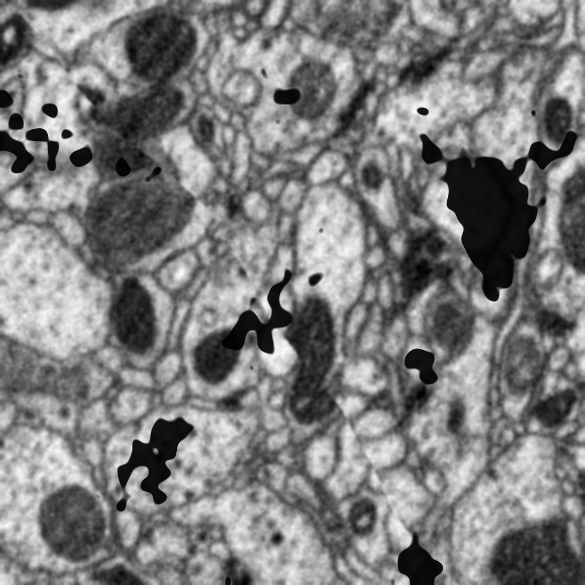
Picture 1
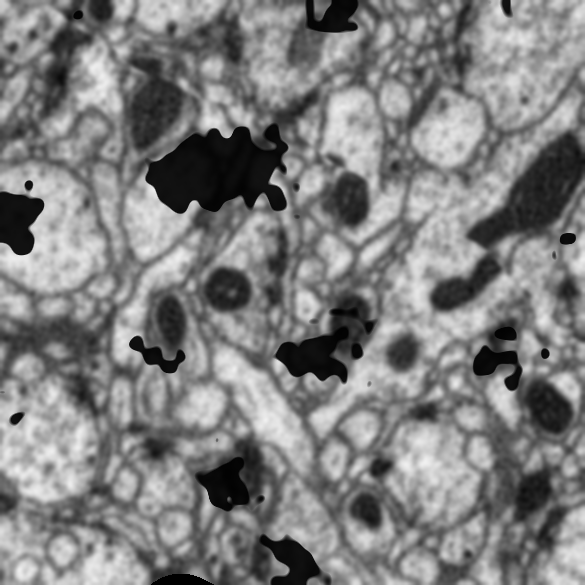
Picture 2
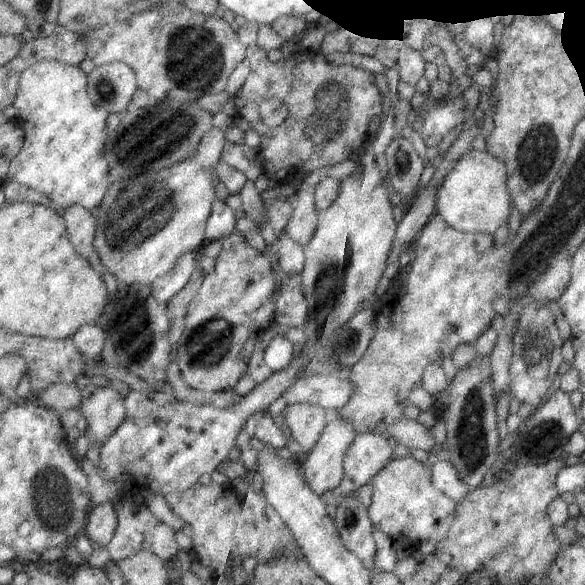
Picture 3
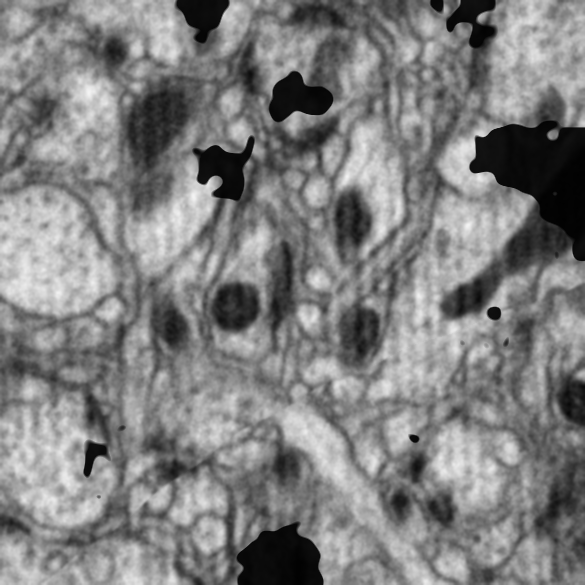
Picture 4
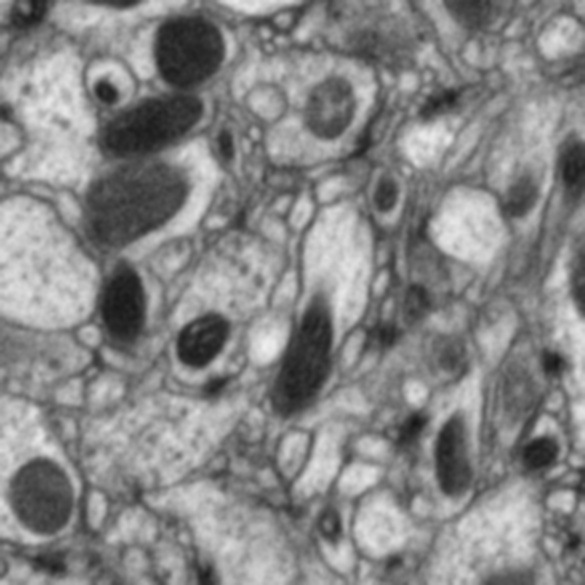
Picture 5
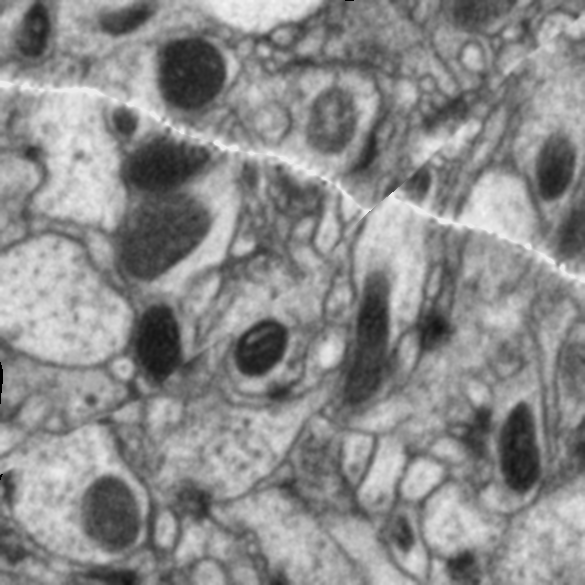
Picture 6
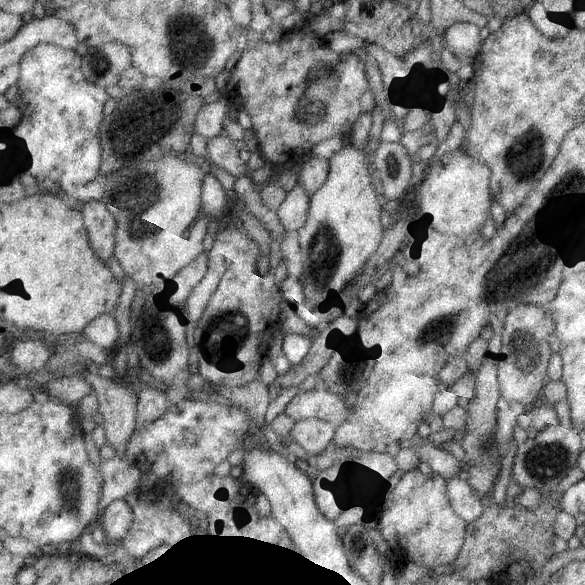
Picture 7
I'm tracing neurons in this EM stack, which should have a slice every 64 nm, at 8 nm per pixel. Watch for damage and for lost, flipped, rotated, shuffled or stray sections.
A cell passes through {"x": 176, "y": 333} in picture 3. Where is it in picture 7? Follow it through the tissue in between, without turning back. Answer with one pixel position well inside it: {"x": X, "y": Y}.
{"x": 197, "y": 303}

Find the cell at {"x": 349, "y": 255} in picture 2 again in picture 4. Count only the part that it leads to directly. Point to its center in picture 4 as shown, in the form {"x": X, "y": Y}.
{"x": 329, "y": 254}

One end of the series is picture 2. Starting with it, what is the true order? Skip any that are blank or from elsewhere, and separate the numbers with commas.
2, 4, 7, 3, 6, 5, 1

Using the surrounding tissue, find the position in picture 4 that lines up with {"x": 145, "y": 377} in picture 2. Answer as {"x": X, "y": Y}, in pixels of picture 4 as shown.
{"x": 155, "y": 398}

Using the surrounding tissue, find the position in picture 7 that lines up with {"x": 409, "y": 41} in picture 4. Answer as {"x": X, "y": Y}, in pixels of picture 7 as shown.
{"x": 396, "y": 70}

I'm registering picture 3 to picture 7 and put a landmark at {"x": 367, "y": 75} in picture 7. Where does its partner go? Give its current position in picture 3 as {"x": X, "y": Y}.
{"x": 374, "y": 94}

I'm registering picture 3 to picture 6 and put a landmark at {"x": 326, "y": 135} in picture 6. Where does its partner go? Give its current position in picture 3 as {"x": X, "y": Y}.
{"x": 323, "y": 126}

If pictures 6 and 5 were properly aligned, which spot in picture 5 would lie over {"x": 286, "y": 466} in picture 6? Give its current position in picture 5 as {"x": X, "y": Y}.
{"x": 221, "y": 458}

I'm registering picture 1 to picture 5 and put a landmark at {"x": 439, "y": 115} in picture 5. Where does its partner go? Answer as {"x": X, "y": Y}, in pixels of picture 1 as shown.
{"x": 418, "y": 86}

